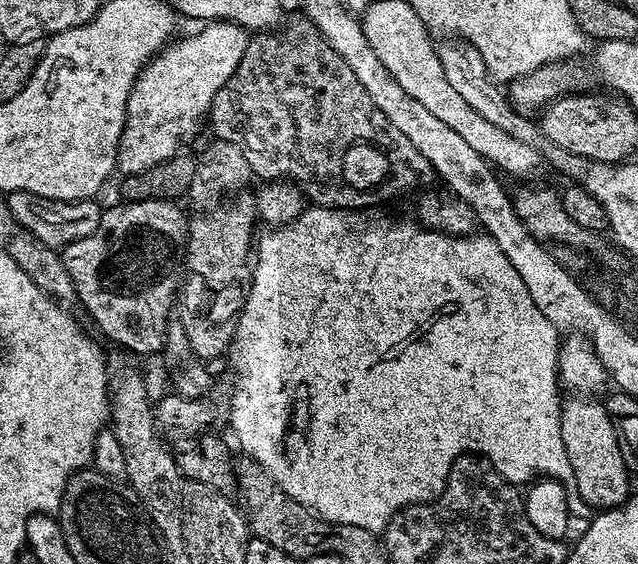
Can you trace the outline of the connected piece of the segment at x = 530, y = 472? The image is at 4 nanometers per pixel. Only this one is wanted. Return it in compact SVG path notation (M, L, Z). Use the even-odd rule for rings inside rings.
M312 204L303 210L299 217L293 219L288 225L281 225L272 228L271 233L267 233L258 238L257 241L257 260L255 261L255 274L251 280L251 290L247 292L247 298L243 304L243 310L239 313L239 321L235 325L235 340L233 348L230 350L229 358L235 364L235 373L239 378L235 381L236 393L231 397L231 421L235 424L235 437L239 440L239 445L244 449L246 456L257 464L272 477L284 491L297 503L301 503L316 518L333 525L352 525L353 527L365 527L369 532L379 535L386 530L386 527L394 517L402 513L409 505L421 505L430 503L442 493L447 486L447 476L451 470L452 463L458 457L471 454L486 457L495 469L516 487L526 486L536 479L550 478L563 485L567 494L568 511L570 516L575 519L587 519L592 516L591 506L583 509L586 505L581 499L581 495L575 492L575 476L573 467L569 467L569 455L565 455L565 443L561 443L561 419L559 410L561 408L561 397L555 394L555 388L560 388L559 376L559 347L561 342L560 330L555 328L541 311L537 311L537 303L529 296L529 291L525 287L525 282L521 280L521 275L513 268L513 263L505 259L505 251L493 243L493 239L486 235L472 235L469 237L451 237L448 233L434 232L414 220L411 221L371 221L367 225L366 216L350 209L328 209L325 205Z

